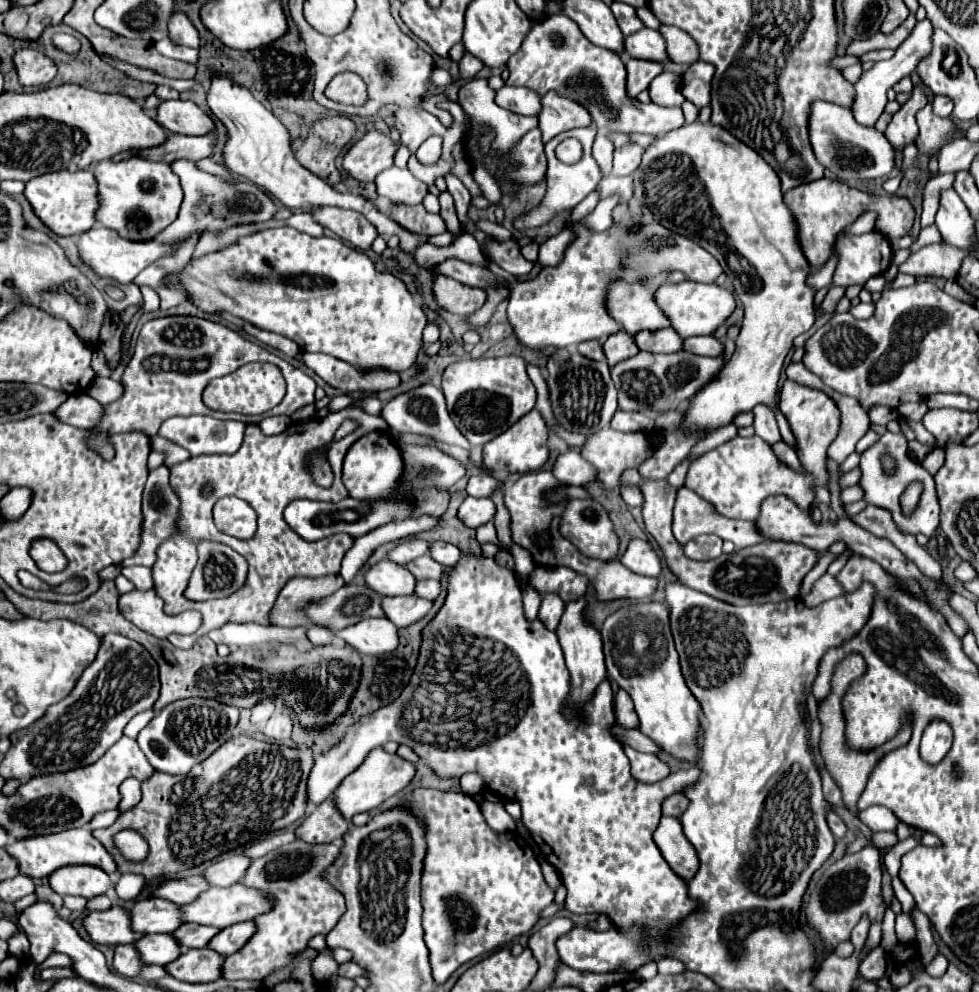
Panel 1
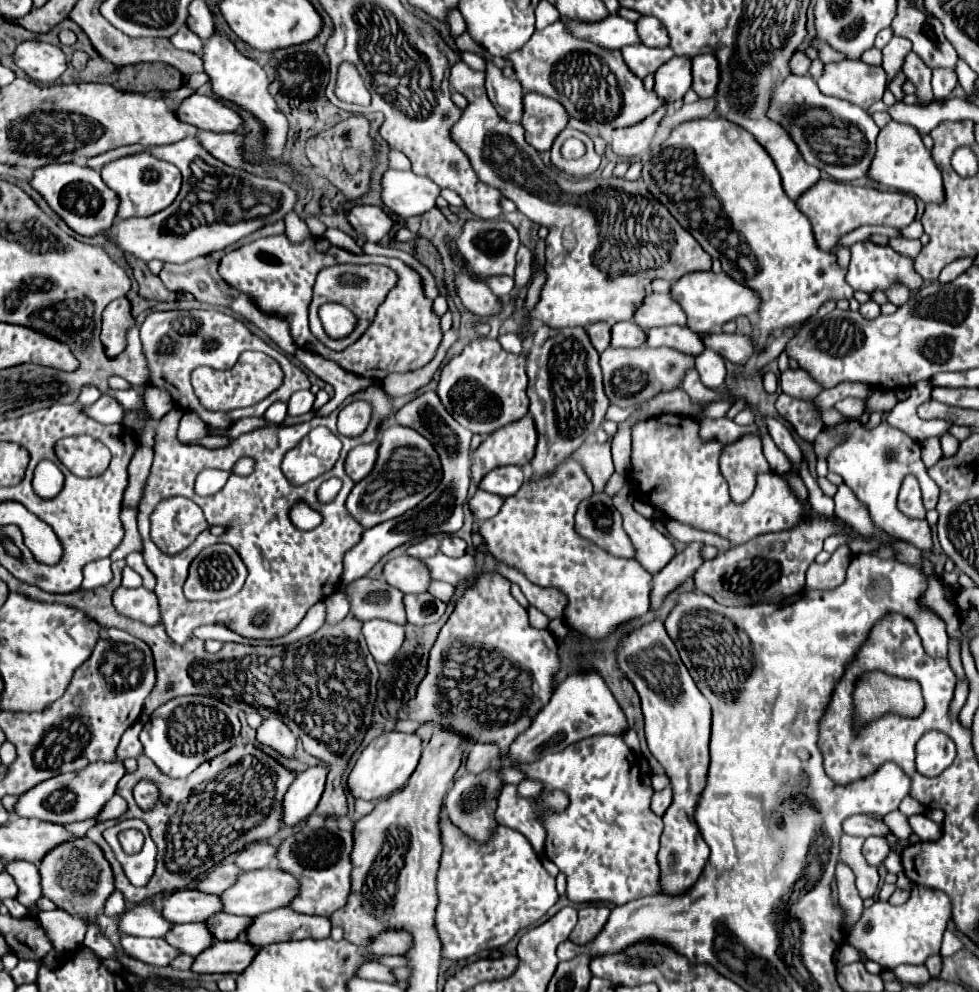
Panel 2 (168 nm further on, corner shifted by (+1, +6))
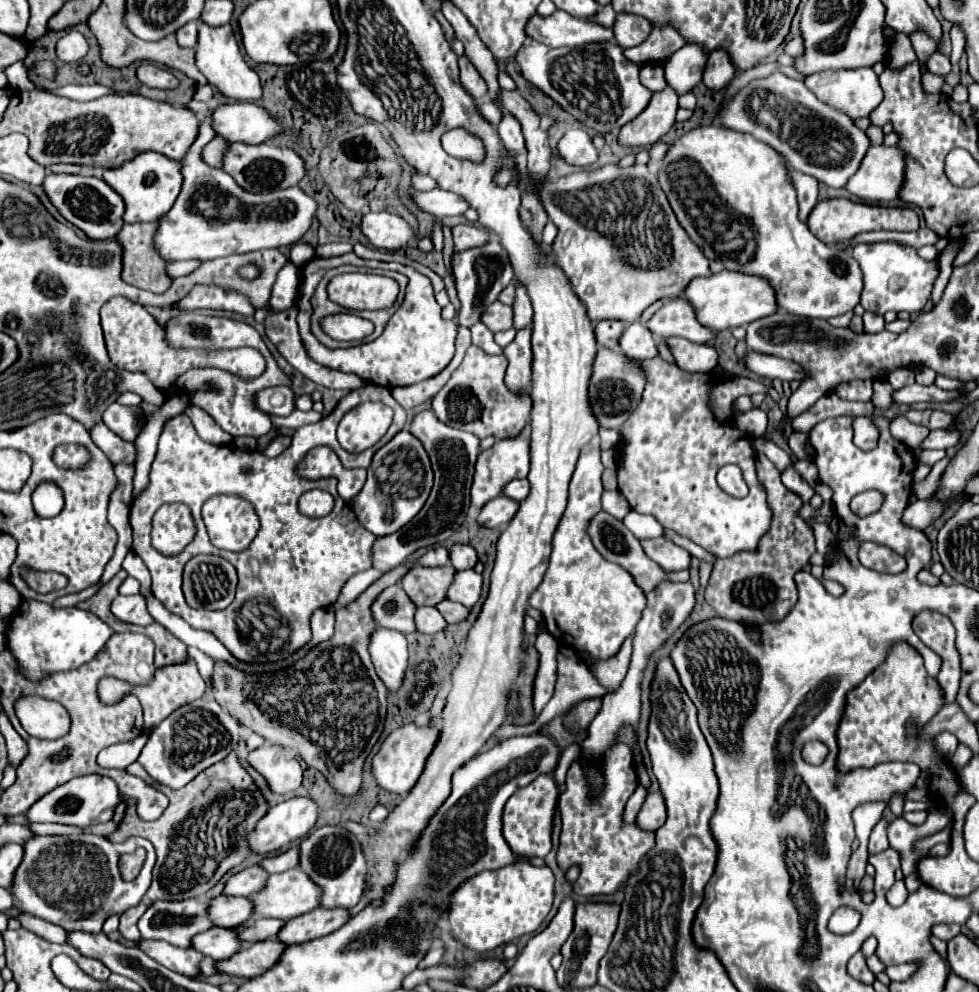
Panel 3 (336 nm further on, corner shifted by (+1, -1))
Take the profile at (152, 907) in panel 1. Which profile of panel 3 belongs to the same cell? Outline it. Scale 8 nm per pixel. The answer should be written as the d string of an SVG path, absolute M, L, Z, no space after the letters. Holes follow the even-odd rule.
M218 895L208 903L210 903L210 919L214 919L214 925L218 927L238 927L252 917L252 903L248 897Z

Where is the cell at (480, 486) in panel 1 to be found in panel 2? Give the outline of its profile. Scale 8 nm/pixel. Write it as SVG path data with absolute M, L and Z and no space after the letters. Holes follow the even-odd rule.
M502 466L486 474L480 488L492 494L498 494L502 498L508 498L508 496L514 496L522 484L524 484L524 474L518 466Z

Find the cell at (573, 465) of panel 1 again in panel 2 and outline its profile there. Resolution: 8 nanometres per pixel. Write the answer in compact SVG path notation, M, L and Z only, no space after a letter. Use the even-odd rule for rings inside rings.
M586 442L586 444L582 444L582 448L578 448L578 452L572 458L582 460L582 466L586 468L586 474L590 476L590 480L594 484L594 492L604 492L606 482L614 474L610 444Z

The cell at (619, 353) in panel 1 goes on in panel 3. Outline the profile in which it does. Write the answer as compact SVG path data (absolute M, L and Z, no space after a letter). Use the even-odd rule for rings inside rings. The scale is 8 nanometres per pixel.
M630 323L620 339L620 351L632 359L654 359L658 355L652 333L642 323Z

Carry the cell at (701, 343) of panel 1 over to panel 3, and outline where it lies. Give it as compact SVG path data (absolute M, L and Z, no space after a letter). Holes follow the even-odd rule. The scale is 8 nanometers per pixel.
M748 351L746 357L744 357L744 363L746 363L748 371L752 371L760 377L766 377L766 379L780 379L780 381L792 381L792 379L800 381L800 379L804 379L800 365L786 361L786 359L780 359L780 357L762 355L758 351Z

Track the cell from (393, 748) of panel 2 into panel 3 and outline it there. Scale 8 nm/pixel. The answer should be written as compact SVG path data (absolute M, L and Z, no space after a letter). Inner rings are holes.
M410 723L410 725L404 725L400 729L392 731L372 759L372 775L374 775L376 785L384 791L390 791L396 795L406 795L414 787L416 779L420 777L426 757L430 755L436 739L438 739L436 727L416 727Z

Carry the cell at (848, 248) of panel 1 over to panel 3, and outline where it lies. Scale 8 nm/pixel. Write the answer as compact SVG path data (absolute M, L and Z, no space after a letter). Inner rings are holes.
M858 243L854 247L854 259L864 273L860 303L866 311L878 315L884 315L886 311L920 313L930 297L934 279L938 277L938 265L934 261L920 259L914 247L902 243Z

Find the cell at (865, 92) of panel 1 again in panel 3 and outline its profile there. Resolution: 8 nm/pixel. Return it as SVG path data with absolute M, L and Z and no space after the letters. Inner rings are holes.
M858 67L858 69L830 69L830 71L820 71L810 77L806 77L806 87L824 103L844 111L848 117L858 119L858 117L868 117L874 107L882 101L882 87L878 83L878 75L870 67Z

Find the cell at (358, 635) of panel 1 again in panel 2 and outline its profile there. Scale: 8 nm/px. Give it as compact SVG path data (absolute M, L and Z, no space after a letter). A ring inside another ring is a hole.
M368 620L362 628L370 654L378 664L388 664L404 642L404 628L388 620Z

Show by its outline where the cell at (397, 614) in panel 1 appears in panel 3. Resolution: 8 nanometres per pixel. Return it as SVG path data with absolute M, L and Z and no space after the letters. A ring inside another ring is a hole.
M416 607L416 631L420 633L438 633L446 627L444 617L436 611L436 607Z

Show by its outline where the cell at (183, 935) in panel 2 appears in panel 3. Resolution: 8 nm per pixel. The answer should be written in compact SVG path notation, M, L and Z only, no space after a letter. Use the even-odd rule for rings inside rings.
M212 927L210 931L198 933L192 941L192 947L202 955L212 957L214 961L220 961L232 957L242 947L242 941L238 939L236 929Z

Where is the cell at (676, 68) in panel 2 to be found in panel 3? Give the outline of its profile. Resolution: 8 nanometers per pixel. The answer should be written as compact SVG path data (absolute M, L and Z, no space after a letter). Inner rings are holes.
M684 45L664 63L668 87L672 87L676 95L690 93L700 83L704 65L706 65L704 49L696 45Z

